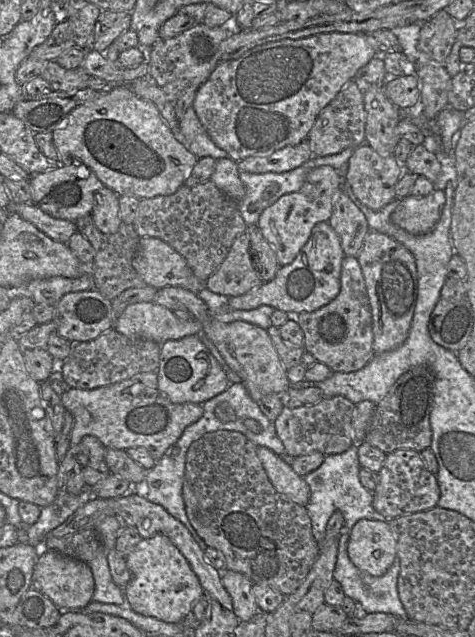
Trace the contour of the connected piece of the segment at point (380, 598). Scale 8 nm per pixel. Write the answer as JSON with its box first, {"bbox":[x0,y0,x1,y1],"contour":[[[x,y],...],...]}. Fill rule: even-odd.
{"bbox":[333,531,408,619],"contour":[[[341,531],[338,538],[338,554],[333,571],[333,579],[338,581],[343,588],[345,596],[352,598],[355,602],[362,604],[364,610],[369,613],[388,613],[401,619],[408,619],[407,612],[399,599],[398,577],[400,572],[400,560],[398,556],[388,571],[382,576],[372,576],[356,567],[348,556],[348,540],[350,531]]]}

